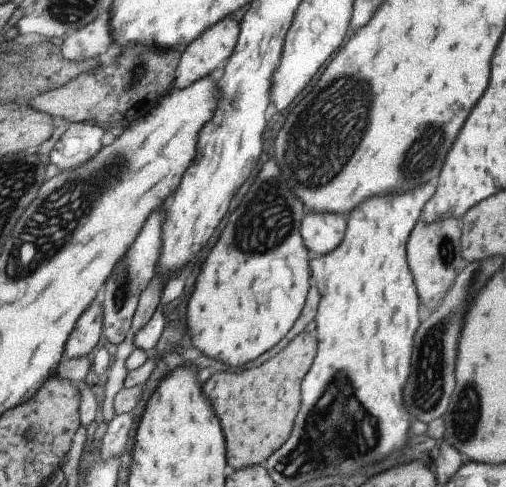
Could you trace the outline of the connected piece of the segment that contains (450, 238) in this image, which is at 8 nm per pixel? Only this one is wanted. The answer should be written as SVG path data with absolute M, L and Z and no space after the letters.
M444 218L430 223L417 219L406 244L407 266L411 270L419 300L433 308L441 296L449 290L457 273L466 265L460 255L460 222L456 218Z

